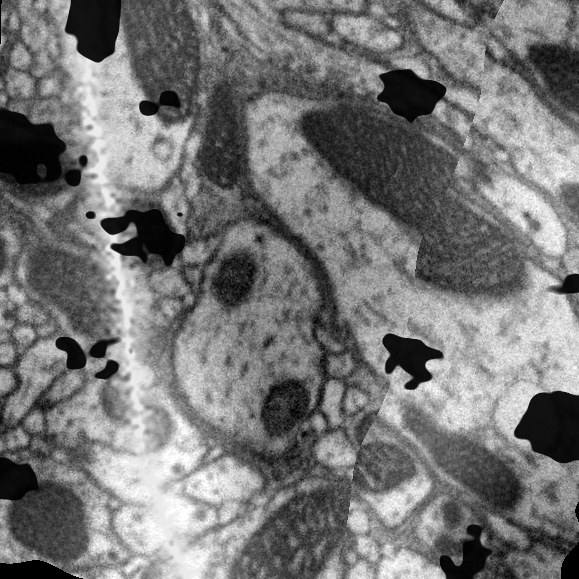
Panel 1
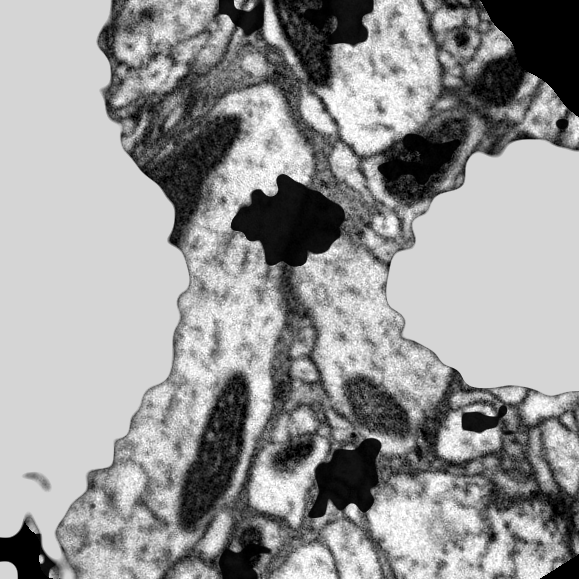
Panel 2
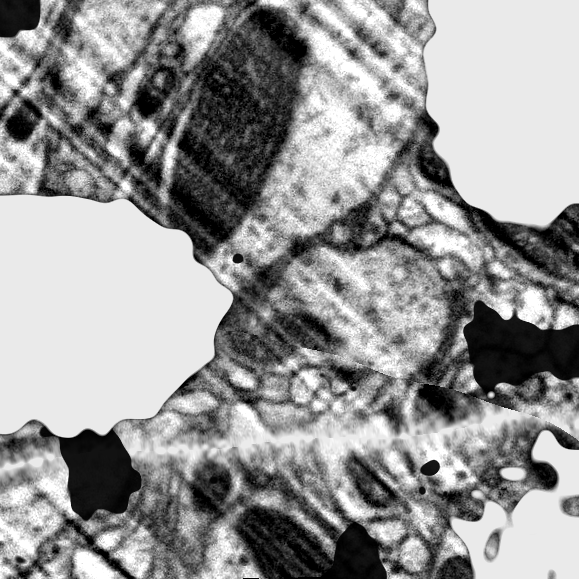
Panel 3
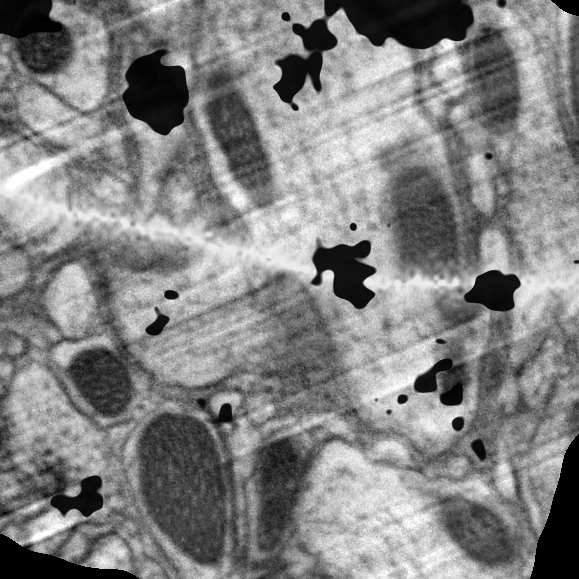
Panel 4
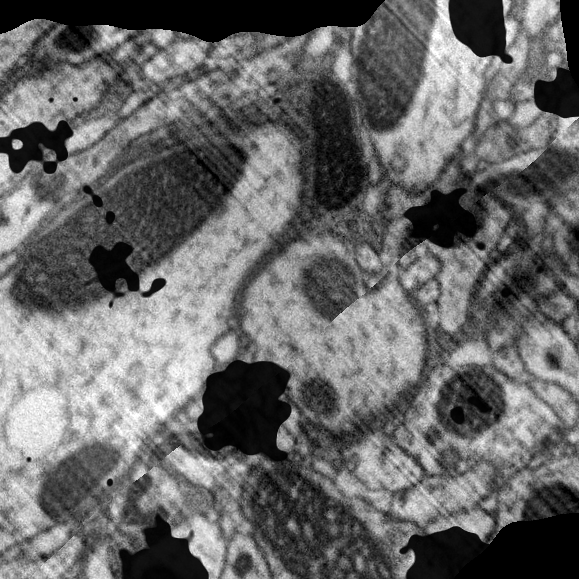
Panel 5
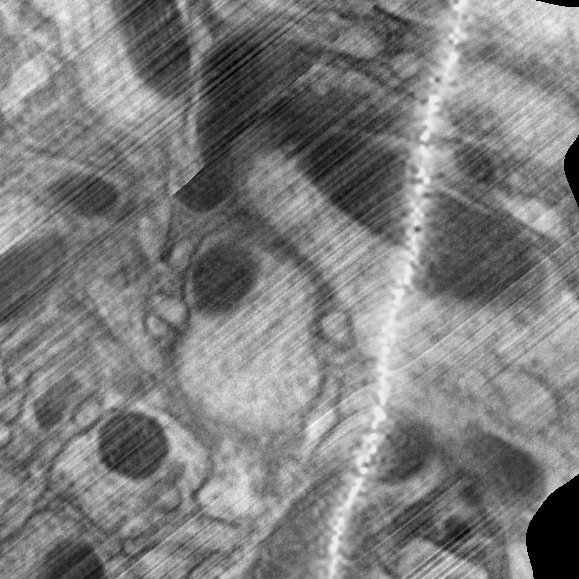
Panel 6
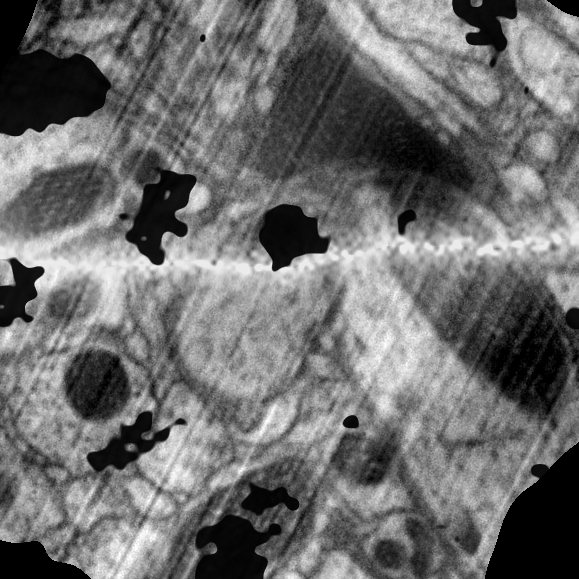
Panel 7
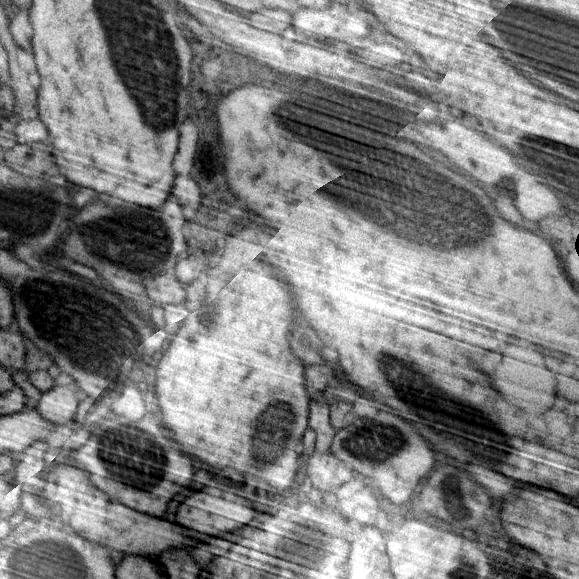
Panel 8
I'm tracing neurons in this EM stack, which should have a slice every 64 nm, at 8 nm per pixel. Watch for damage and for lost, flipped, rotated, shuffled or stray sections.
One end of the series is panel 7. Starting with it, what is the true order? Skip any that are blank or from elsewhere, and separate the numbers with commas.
7, 3, 6, 5, 1, 8, 2, 4

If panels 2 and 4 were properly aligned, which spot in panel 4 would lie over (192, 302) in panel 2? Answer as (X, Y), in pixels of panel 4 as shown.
(344, 217)

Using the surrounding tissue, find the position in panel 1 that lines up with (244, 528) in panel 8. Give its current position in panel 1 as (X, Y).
(241, 506)

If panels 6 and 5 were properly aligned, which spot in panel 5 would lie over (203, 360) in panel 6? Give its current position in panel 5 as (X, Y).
(387, 330)

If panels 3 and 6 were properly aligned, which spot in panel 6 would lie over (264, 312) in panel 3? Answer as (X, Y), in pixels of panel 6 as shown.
(263, 236)

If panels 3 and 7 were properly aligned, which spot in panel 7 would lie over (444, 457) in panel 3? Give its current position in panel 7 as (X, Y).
(41, 384)

